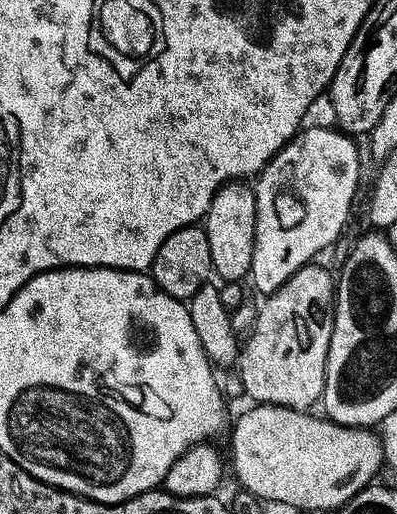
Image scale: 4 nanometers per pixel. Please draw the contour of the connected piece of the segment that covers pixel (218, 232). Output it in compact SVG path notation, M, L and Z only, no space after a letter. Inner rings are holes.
M241 180L222 185L212 199L204 218L204 228L211 247L213 272L222 276L223 282L241 282L252 267L253 243L256 239L257 199L255 190Z

